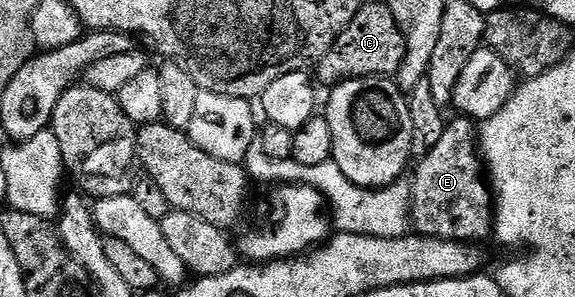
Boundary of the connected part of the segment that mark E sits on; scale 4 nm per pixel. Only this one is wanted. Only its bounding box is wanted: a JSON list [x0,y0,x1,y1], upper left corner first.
[408,78,493,245]

